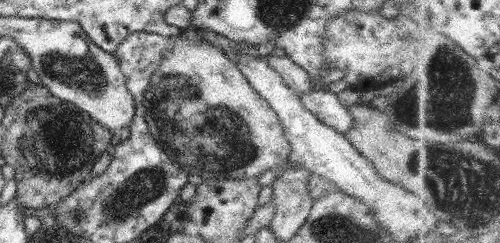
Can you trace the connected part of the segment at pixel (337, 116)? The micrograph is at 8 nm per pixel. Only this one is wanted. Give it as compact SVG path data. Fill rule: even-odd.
M310 90L299 97L300 103L324 125L333 127L338 133L346 134L352 126L352 117L347 107L342 106L333 90Z

